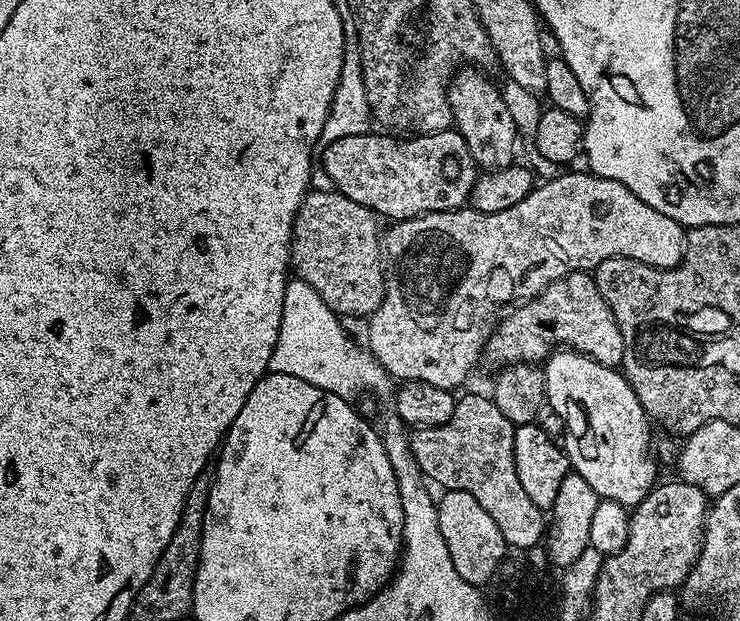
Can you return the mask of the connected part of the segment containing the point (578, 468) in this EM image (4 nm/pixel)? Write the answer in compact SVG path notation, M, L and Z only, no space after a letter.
M571 350L553 351L551 355L543 361L542 371L544 374L544 395L546 397L547 407L549 409L552 407L556 412L564 412L564 440L562 439L562 447L565 456L568 457L569 465L590 484L591 489L597 492L601 501L612 501L623 506L635 506L642 503L646 498L646 494L652 491L658 483L654 460L650 456L650 436L646 432L646 422L648 423L650 417L648 413L645 412L643 406L638 402L638 398L634 394L630 382L625 378L623 371L617 370L616 368L608 368L605 364L598 363L597 360L592 360L580 352Z

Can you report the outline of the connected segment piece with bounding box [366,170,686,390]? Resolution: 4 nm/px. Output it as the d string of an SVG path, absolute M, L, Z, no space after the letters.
M572 170L561 171L558 178L537 183L532 192L526 194L526 198L522 198L522 202L510 206L510 210L498 210L496 214L486 214L474 210L471 206L465 206L456 208L453 212L428 212L425 216L395 221L391 225L392 229L383 233L382 260L386 265L386 287L378 310L374 310L366 320L366 324L368 324L366 348L372 353L372 359L388 373L389 377L396 379L397 376L397 381L400 382L405 380L430 382L430 386L456 390L459 384L467 382L472 367L480 360L480 351L483 348L485 351L490 340L492 315L499 310L500 304L509 303L508 305L511 305L513 302L531 300L533 296L537 296L539 292L546 290L563 276L569 276L572 272L591 273L602 262L606 262L606 258L630 258L655 268L676 268L680 265L684 257L686 235L684 225L674 222L674 218L666 218L666 214L654 210L654 206L646 206L646 202L642 202L642 198L638 198L630 190L626 190L626 186L622 186L622 182L595 176L591 170L568 171Z

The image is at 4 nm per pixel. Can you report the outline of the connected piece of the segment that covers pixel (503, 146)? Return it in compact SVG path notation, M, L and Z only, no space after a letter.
M464 66L452 77L448 84L449 110L452 112L455 131L462 134L477 169L491 170L505 168L514 162L515 144L518 133L501 89L496 88L483 76L483 71L472 66Z

